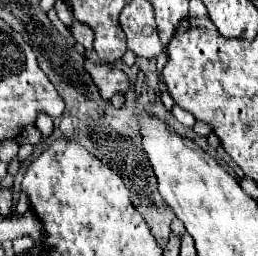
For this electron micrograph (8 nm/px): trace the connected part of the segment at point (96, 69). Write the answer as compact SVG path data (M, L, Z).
M89 58L85 60L83 68L85 68L85 74L89 74L93 84L99 88L99 94L103 100L109 100L117 92L125 94L129 88L129 78L119 68L113 70L109 64L95 64Z

